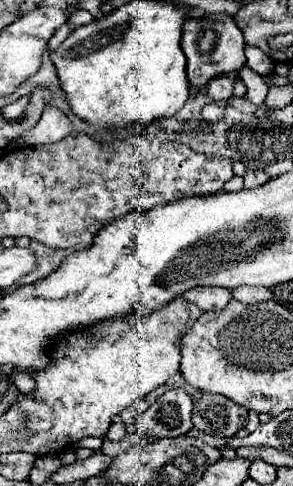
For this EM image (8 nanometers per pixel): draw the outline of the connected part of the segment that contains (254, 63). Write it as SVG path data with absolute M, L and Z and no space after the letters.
M246 45L246 65L260 75L268 75L274 69L272 59L268 59L268 55L264 55L264 51L260 51L256 47L248 47L248 45Z

